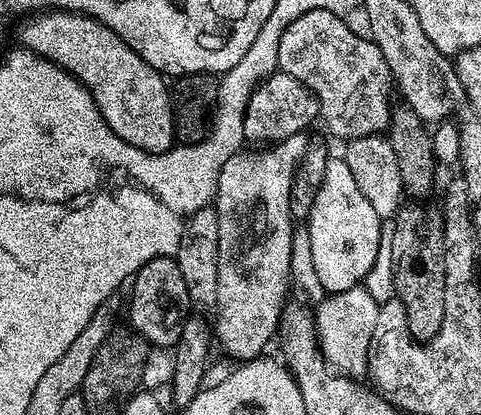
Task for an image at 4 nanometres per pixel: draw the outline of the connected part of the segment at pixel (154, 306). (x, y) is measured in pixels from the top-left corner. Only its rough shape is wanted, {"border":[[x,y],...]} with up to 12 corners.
{"border":[[155,256],[131,277],[126,316],[171,349],[190,314],[178,262]]}

